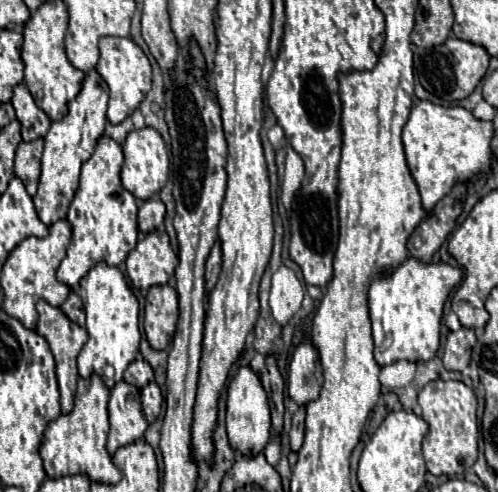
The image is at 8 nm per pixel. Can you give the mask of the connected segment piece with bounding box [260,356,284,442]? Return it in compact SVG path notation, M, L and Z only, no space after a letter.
M268 356L266 360L266 370L262 374L262 386L268 394L268 402L270 402L270 412L272 412L272 430L276 440L280 442L280 432L282 432L282 420L284 420L284 404L282 404L282 392L284 392L284 380L278 372L276 366L276 358Z

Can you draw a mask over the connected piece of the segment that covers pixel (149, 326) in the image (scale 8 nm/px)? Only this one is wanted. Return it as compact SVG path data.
M170 284L152 286L144 304L144 332L152 348L166 348L176 332L178 292Z

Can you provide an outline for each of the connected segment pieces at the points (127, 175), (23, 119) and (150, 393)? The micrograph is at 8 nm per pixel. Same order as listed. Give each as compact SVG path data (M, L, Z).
M142 128L142 130L132 130L124 144L124 166L122 166L122 186L132 192L134 196L138 196L140 200L148 200L154 194L158 194L162 190L162 186L168 180L168 170L170 170L170 158L168 158L168 150L166 144L162 140L162 136L158 134L158 130L154 128Z
M18 84L14 88L12 106L16 110L16 118L22 124L22 140L28 142L34 138L42 138L48 132L50 118L46 116L46 112L42 108L36 106L32 94L28 92L28 88L24 84Z
M156 382L146 384L146 388L142 388L142 410L146 420L152 424L162 410L162 390Z

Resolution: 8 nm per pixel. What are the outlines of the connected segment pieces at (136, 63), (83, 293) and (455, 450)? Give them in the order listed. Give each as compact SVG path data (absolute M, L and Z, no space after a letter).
M102 36L100 38L100 60L96 64L98 74L104 78L110 90L110 102L108 102L108 120L112 124L122 122L126 116L130 116L138 104L144 100L146 92L150 90L152 82L152 66L142 48L130 38L116 38L116 36Z
M98 262L90 272L80 280L76 294L80 296L86 312L86 330L88 342L78 354L78 370L82 378L90 374L100 374L108 388L122 380L126 366L138 356L140 328L138 328L138 300L132 294L122 270L118 266L108 266Z
M434 380L420 390L418 404L422 406L422 418L430 426L430 432L422 442L428 472L434 476L460 476L478 458L478 418L474 390L464 382Z

